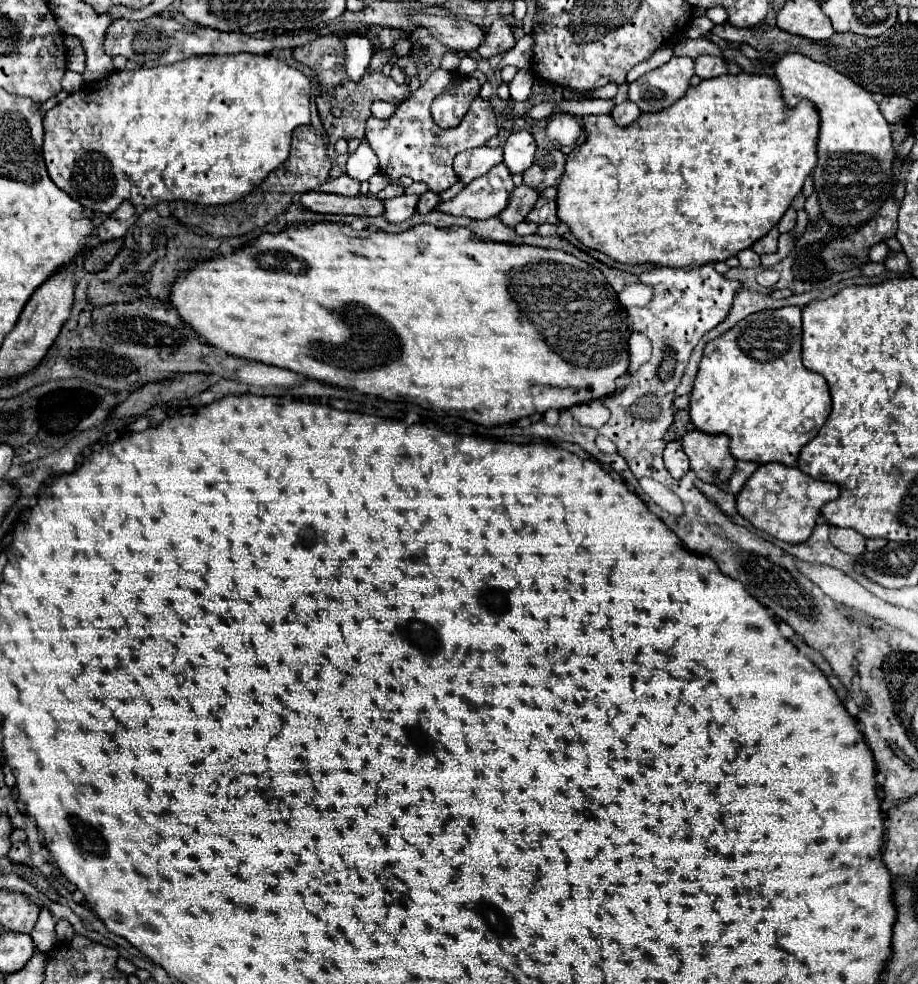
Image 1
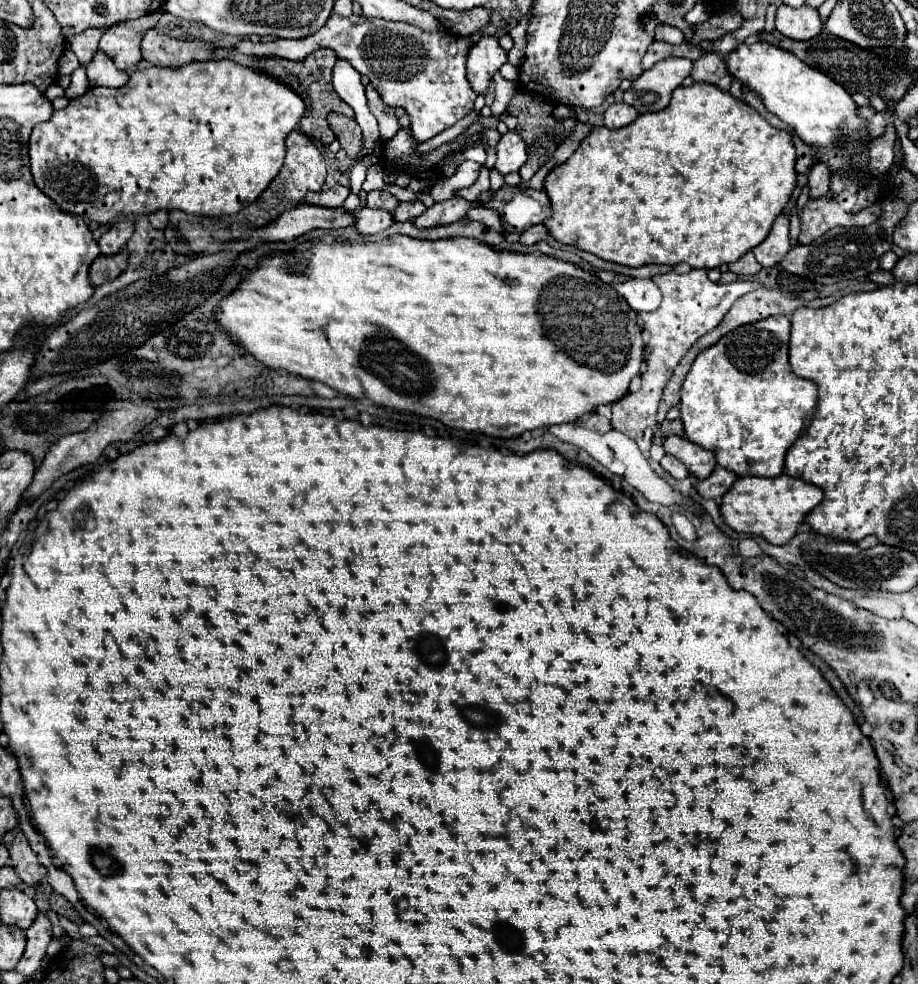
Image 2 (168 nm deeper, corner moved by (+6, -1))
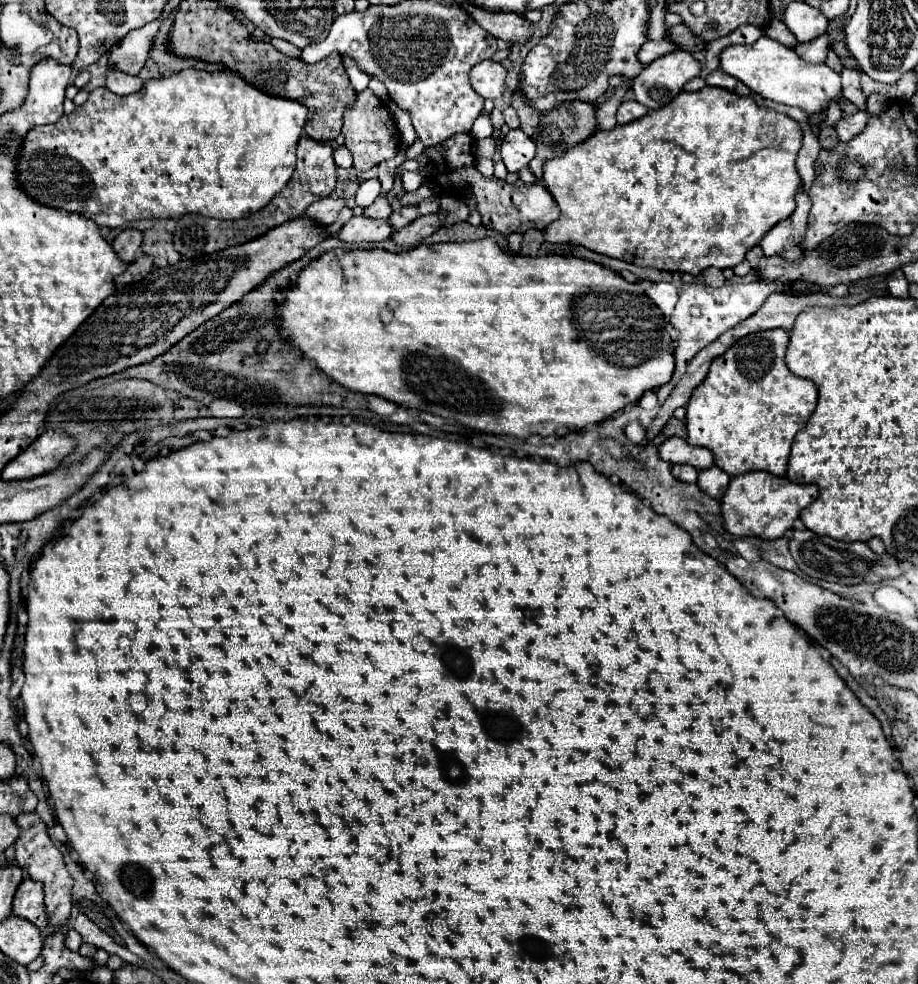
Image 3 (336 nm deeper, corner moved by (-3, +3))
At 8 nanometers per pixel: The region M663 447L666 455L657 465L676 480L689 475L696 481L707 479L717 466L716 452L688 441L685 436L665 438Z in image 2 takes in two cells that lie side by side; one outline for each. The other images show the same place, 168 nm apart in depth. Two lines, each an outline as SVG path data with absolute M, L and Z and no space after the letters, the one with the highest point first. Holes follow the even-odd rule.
M670 436L665 438L663 449L667 455L676 457L682 461L689 475L693 476L696 481L704 480L710 477L712 471L717 466L716 452L704 449L685 439L685 436Z
M664 455L657 465L676 480L686 479L689 476L688 469L686 469L682 461L674 456Z

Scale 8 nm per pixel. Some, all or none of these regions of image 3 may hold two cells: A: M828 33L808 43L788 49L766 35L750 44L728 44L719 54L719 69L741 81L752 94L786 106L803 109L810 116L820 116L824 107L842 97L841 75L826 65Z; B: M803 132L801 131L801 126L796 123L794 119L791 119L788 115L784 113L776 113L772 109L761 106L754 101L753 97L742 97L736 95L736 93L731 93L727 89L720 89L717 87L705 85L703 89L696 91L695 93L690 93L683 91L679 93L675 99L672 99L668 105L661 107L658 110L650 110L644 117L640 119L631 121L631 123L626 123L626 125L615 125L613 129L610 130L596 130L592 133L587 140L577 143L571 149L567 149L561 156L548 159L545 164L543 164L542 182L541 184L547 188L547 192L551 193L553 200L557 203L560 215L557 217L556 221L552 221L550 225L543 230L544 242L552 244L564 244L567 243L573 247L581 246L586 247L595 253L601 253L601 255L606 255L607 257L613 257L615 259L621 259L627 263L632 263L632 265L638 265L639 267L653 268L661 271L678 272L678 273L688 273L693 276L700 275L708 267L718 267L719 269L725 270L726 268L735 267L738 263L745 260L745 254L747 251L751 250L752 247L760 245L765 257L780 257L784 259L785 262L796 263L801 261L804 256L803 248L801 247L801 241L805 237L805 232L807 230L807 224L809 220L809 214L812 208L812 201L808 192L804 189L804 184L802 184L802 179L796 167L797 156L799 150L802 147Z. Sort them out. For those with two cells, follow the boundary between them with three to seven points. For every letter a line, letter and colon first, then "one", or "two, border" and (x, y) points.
A: two, border (793, 50), (808, 62), (824, 64)
B: two, border (801, 183), (794, 196), (795, 207), (790, 215), (779, 220), (760, 239), (760, 244)

